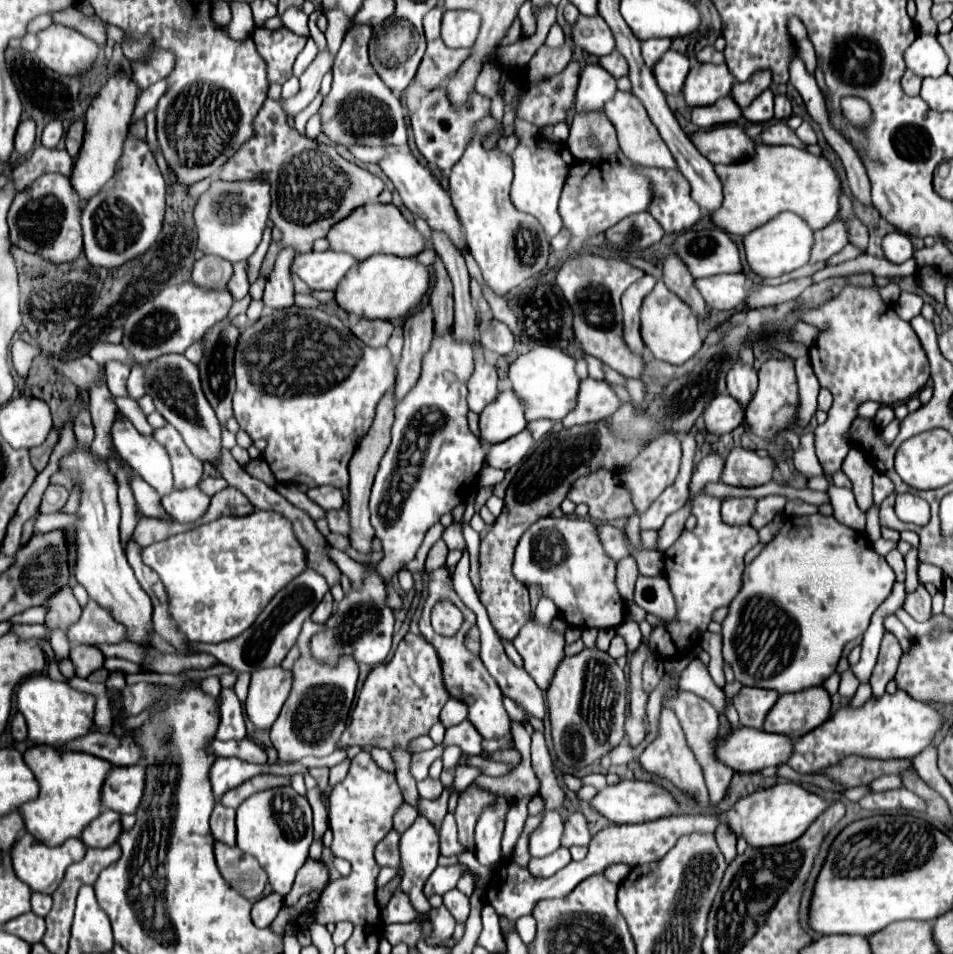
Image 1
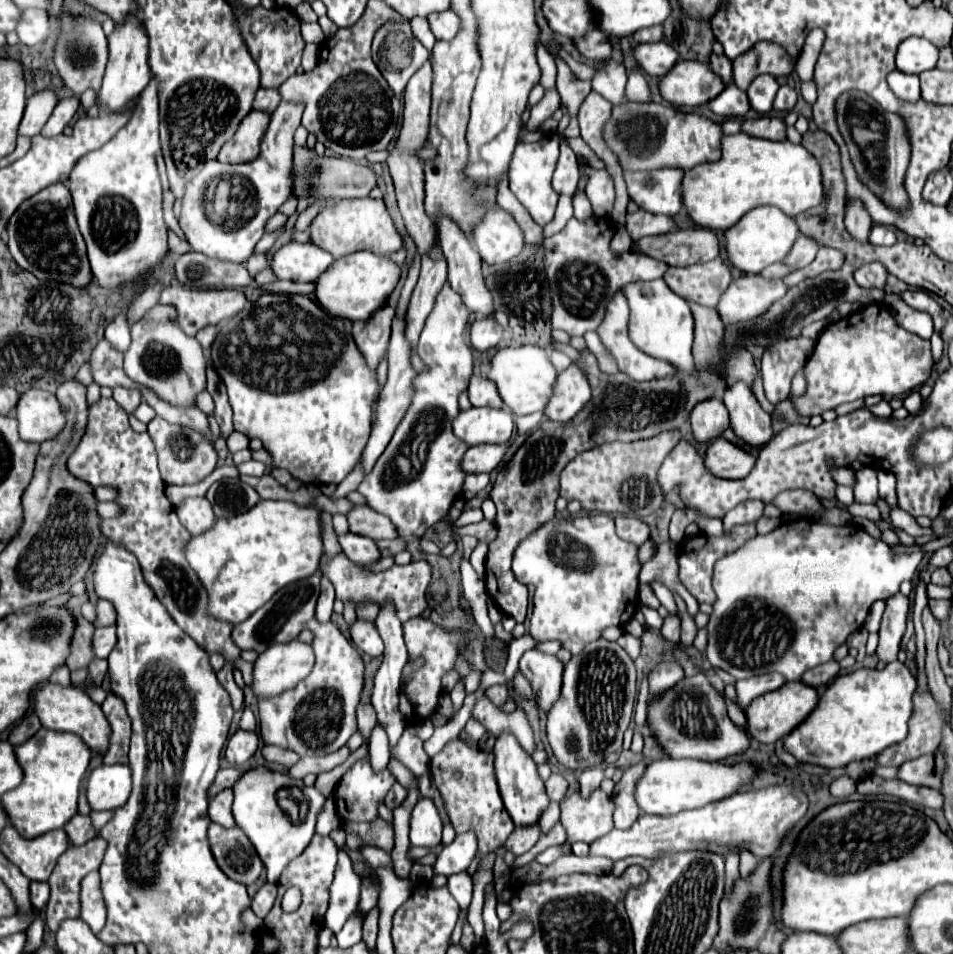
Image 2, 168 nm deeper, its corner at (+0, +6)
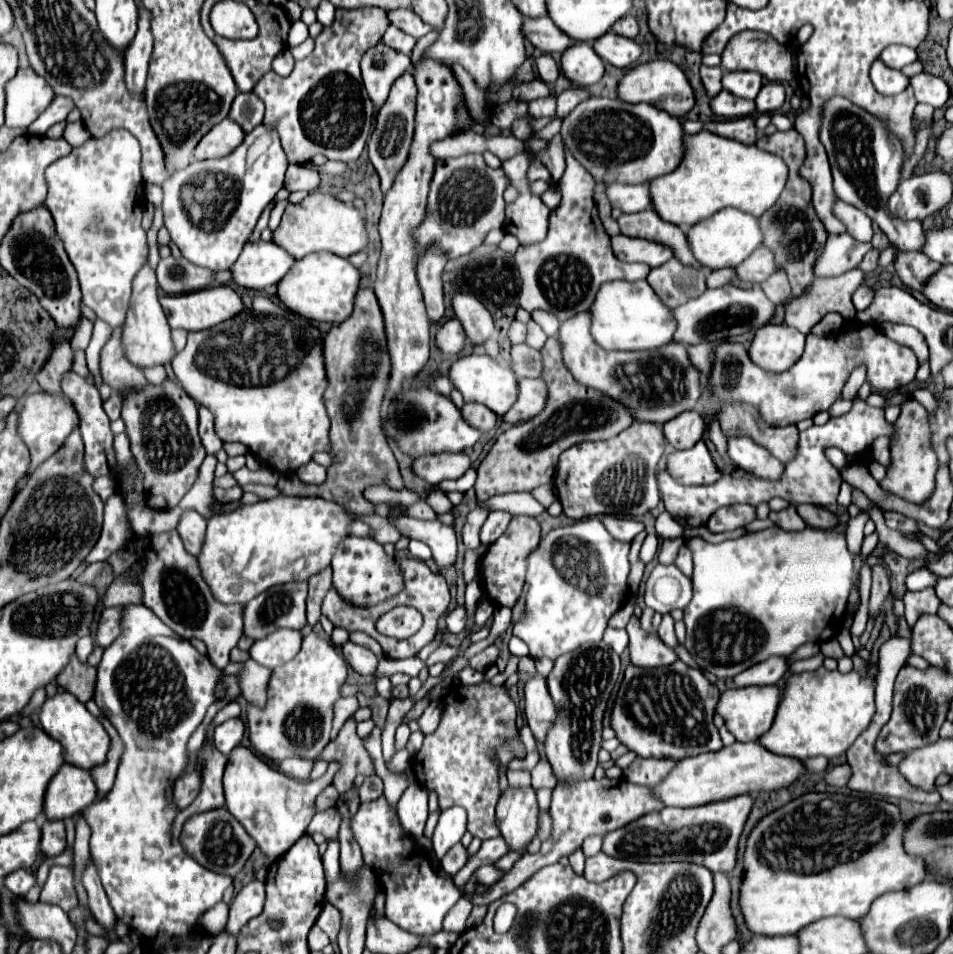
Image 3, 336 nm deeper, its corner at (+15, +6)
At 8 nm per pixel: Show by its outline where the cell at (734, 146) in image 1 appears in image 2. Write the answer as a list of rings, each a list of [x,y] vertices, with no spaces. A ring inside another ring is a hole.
[[[625,102],[611,110],[609,120],[603,126],[603,140],[607,148],[617,156],[623,170],[659,170],[681,168],[691,170],[705,162],[721,158],[721,126],[699,116],[675,110],[671,106],[655,102]]]

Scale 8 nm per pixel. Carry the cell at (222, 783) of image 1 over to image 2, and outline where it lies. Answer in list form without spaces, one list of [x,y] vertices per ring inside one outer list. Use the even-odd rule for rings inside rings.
[[[237,730],[229,740],[227,740],[227,748],[225,748],[225,758],[231,766],[241,766],[245,764],[257,750],[259,738],[255,732],[247,732],[247,730]]]

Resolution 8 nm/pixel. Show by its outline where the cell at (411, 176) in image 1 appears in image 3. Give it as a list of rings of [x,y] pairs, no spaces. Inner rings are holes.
[[[456,292],[452,296],[452,308],[456,318],[462,322],[468,340],[474,346],[480,346],[486,338],[494,336],[496,328],[494,328],[492,314],[486,310],[484,304],[478,302],[476,296],[468,292]]]

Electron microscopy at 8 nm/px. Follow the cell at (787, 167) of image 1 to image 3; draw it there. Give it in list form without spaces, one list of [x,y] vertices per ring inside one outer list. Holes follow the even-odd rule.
[[[706,130],[688,136],[686,146],[688,152],[682,164],[674,172],[650,182],[652,206],[662,220],[690,228],[694,222],[702,222],[726,206],[760,216],[778,202],[788,180],[788,166],[780,156]]]

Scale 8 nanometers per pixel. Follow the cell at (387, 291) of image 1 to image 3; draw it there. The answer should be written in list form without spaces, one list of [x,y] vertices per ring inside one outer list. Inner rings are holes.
[[[316,252],[298,260],[282,278],[282,282],[278,284],[278,298],[284,302],[284,306],[310,320],[340,324],[350,318],[354,310],[354,296],[360,288],[360,278],[360,270],[346,258],[330,252]]]

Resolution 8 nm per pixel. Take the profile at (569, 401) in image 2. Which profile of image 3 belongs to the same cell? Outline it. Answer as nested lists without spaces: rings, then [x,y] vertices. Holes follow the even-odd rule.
[[[522,378],[518,390],[518,402],[504,414],[504,422],[518,424],[528,418],[534,418],[544,410],[548,402],[548,386],[544,386],[542,378]]]

